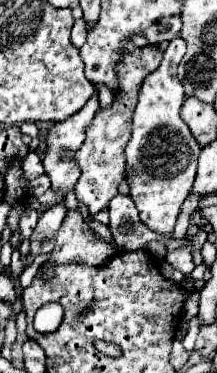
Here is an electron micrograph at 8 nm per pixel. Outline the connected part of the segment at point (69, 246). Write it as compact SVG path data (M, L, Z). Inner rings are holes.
M69 210L61 230L57 234L55 248L51 252L51 258L45 266L45 274L51 276L51 262L55 264L69 264L69 262L83 262L83 264L105 264L113 254L115 254L115 242L103 240L95 232L87 232L83 228L85 218L81 216L79 210Z

